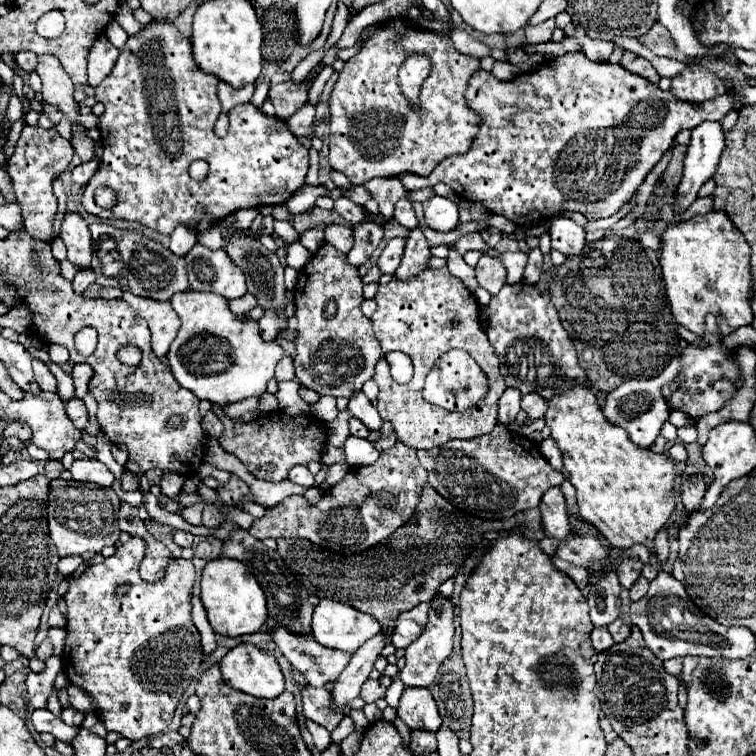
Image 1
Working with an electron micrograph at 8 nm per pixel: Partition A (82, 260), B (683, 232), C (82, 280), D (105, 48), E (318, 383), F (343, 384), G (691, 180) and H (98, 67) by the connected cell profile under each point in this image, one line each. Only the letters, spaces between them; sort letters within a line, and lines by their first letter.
A
B
C
D H
E F
G

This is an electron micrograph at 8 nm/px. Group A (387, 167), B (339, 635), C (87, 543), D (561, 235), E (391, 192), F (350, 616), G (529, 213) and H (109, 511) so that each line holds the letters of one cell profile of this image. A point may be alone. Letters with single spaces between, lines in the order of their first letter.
A
B F
C H
D
E
G

